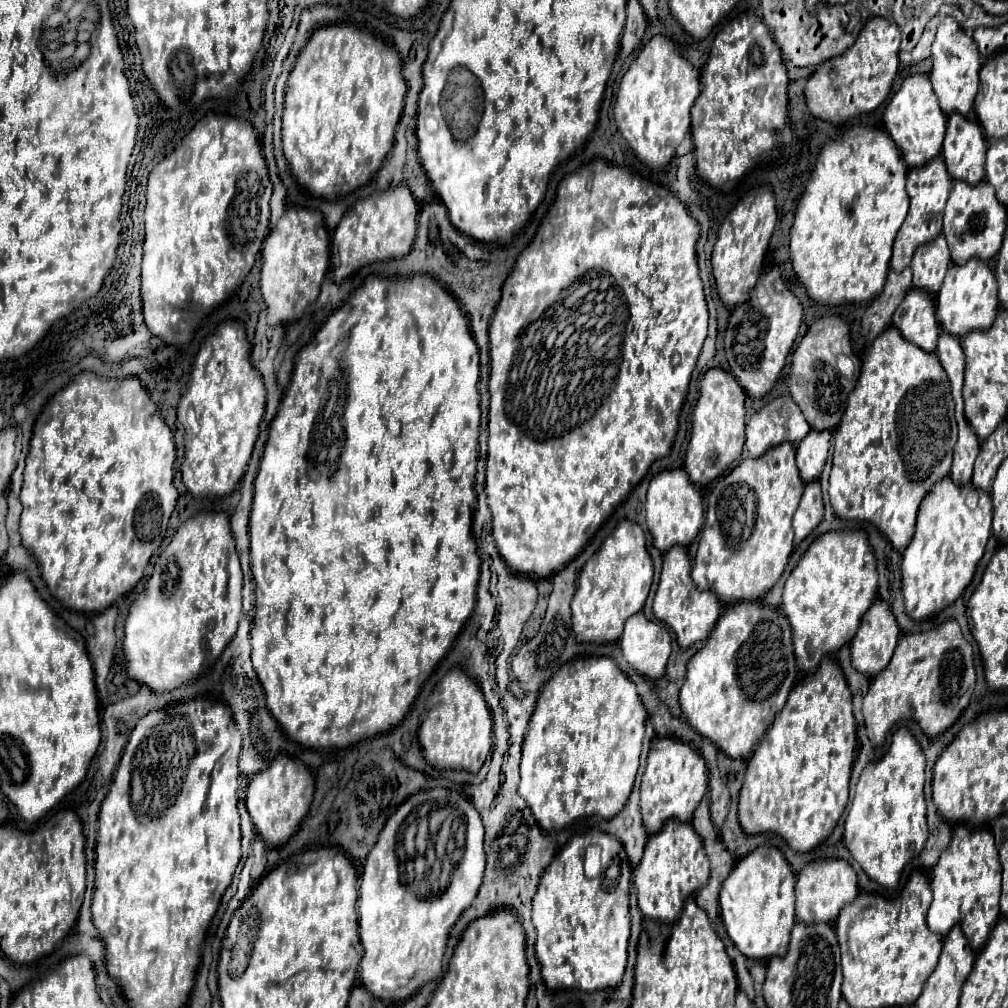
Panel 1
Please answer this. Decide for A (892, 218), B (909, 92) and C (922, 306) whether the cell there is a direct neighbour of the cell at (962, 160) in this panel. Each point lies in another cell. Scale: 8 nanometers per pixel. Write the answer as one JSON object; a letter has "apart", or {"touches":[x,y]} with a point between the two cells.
{"A":"apart","B":{"touches":[944,135]},"C":"apart"}

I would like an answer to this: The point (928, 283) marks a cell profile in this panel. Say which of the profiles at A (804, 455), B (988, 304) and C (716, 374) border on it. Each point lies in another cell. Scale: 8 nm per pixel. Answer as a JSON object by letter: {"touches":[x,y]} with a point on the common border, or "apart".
{"A":"apart","B":{"touches":[942,281]},"C":"apart"}

